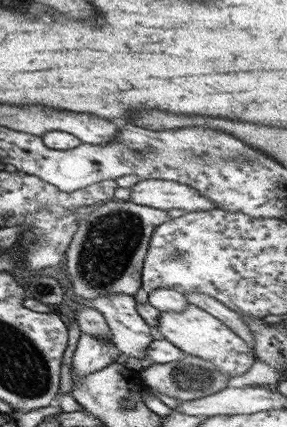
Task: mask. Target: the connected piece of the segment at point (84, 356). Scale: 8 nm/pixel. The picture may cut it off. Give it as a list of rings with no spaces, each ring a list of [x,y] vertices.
[[[82,333],[72,355],[72,373],[76,377],[86,377],[88,373],[94,373],[114,362],[111,357],[116,359],[118,354],[112,341],[100,341]]]

